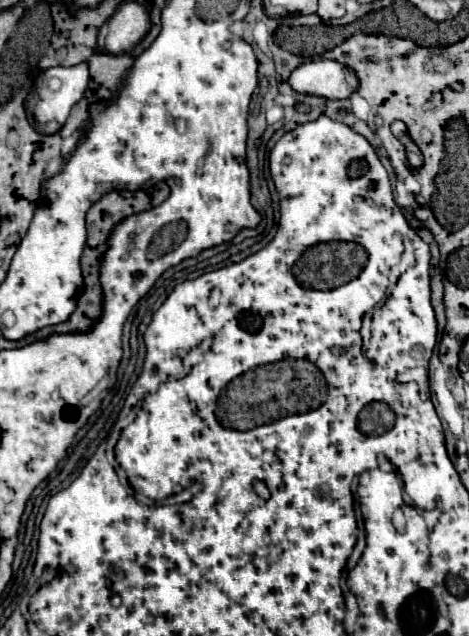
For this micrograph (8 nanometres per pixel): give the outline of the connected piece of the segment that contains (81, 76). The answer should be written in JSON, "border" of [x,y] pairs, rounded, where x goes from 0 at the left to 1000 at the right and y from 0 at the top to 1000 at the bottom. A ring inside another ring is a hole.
{"border":[[[186,102],[160,105],[109,105],[83,118],[83,156],[70,168],[70,187],[79,197],[122,190],[134,197],[151,168],[177,153],[190,127]],[[109,118],[109,140],[104,140]]]}

